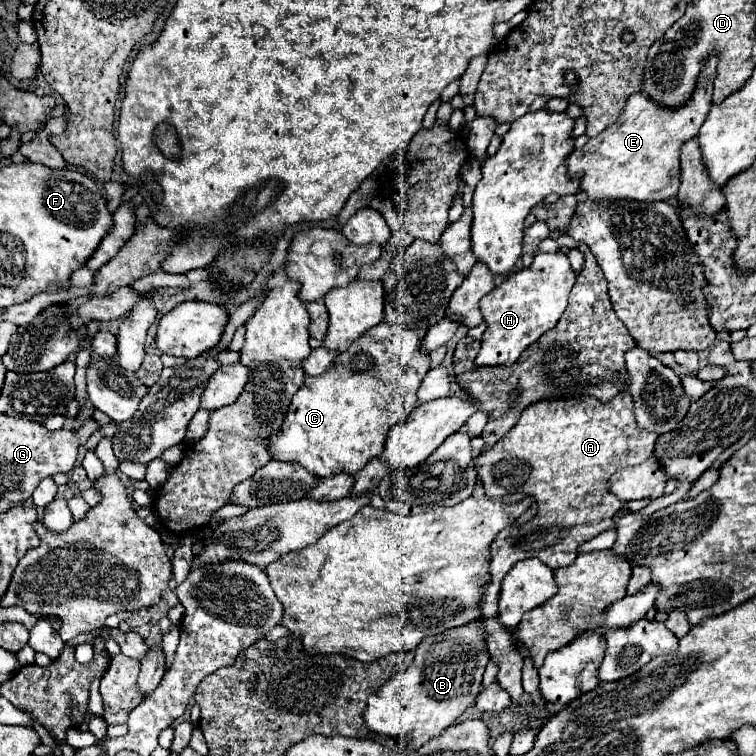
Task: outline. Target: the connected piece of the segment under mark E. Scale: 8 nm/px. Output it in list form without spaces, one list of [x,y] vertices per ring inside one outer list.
[[[710,58],[704,70],[698,76],[698,86],[682,108],[668,110],[662,106],[652,106],[644,94],[632,94],[632,98],[626,100],[624,110],[618,116],[618,122],[600,132],[596,138],[590,138],[582,148],[576,148],[566,158],[568,176],[580,176],[580,190],[588,194],[588,200],[600,202],[604,198],[608,200],[636,200],[636,202],[654,202],[654,200],[670,200],[676,196],[676,190],[680,186],[680,146],[696,136],[696,130],[700,128],[700,122],[708,116],[710,102],[712,102],[712,82],[716,74],[716,58]]]

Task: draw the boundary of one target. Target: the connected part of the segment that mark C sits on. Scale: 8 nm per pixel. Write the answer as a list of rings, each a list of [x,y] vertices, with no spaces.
[[[378,324],[362,334],[352,346],[338,354],[332,368],[322,376],[306,376],[300,390],[294,394],[280,432],[268,436],[268,450],[274,460],[302,464],[314,476],[336,476],[360,472],[366,462],[376,458],[384,448],[384,438],[390,426],[406,420],[418,406],[416,390],[430,368],[430,356],[420,354],[422,330],[408,330],[398,324]]]

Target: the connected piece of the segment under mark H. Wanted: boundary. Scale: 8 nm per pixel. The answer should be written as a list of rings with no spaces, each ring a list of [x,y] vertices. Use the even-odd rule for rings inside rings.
[[[536,254],[530,268],[514,272],[490,294],[486,294],[480,300],[486,330],[482,334],[482,348],[476,356],[476,366],[512,366],[518,356],[532,342],[536,342],[536,338],[556,326],[566,310],[574,280],[576,274],[572,272],[566,254]]]

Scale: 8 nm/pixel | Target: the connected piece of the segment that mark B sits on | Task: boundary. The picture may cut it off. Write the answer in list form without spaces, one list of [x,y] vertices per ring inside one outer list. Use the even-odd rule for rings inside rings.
[[[466,624],[422,638],[410,666],[368,696],[368,706],[362,714],[368,730],[382,736],[408,738],[406,752],[418,750],[448,728],[476,700],[488,662],[484,632],[478,626]]]

